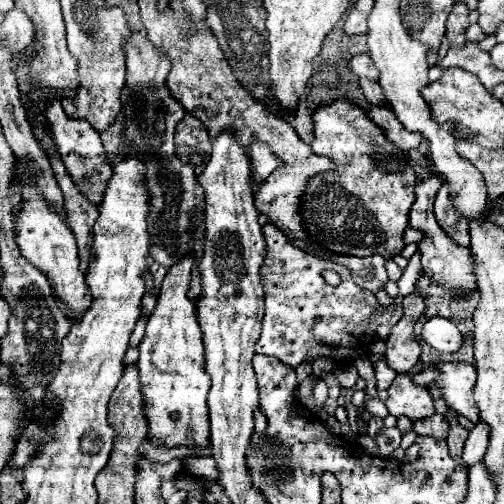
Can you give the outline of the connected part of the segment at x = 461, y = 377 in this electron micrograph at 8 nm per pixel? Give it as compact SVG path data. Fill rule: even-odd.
M440 362L436 364L436 368L440 370L440 378L436 378L434 384L442 388L442 398L446 400L446 404L456 414L476 424L480 420L480 412L476 412L476 404L472 398L476 368L466 362Z

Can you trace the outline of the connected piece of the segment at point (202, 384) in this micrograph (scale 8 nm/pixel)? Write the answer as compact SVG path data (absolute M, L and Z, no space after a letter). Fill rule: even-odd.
M190 254L172 266L162 282L156 310L146 322L146 336L140 344L140 386L144 400L144 416L150 422L148 438L164 448L208 448L210 420L206 408L206 394L210 390L210 376L204 370L204 344L198 326L196 306L186 296L190 284L190 270L196 258Z

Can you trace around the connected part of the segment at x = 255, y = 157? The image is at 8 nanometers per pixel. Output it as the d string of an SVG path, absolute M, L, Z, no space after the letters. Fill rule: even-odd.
M254 140L254 144L250 146L250 166L254 170L252 188L256 188L256 184L260 184L262 180L266 180L276 168L282 166L282 162L268 150L266 144Z

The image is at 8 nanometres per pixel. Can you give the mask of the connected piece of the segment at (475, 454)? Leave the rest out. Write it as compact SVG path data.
M478 422L472 430L470 430L470 436L466 440L466 446L464 446L464 462L468 466L480 462L484 458L484 452L488 448L488 424L484 422Z

